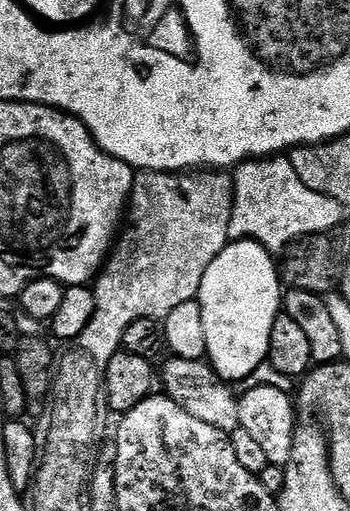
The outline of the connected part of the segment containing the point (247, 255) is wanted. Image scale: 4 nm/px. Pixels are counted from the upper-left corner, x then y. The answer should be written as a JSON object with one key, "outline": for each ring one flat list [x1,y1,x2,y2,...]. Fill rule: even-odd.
{"outline":[[238,239,223,248,219,257,207,265,207,273,203,273,199,302,203,309,203,333,207,333,205,353,217,376,233,385,255,374,261,363,263,367,269,358,271,325,275,325,275,317,283,311,283,280,273,259,274,256,262,243,253,239]]}

